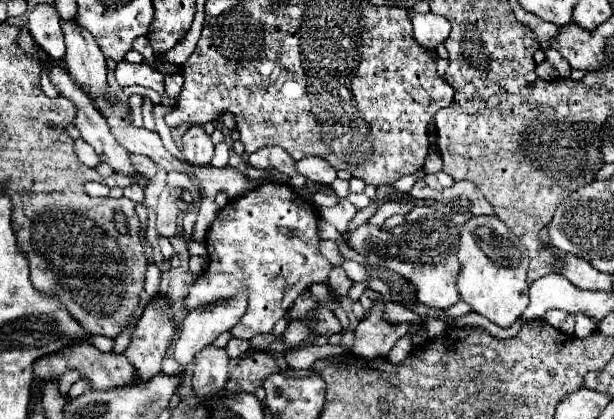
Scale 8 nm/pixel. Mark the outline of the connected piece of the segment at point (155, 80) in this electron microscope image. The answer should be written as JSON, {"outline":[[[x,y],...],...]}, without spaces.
{"outline":[[[121,61],[121,63],[117,63],[115,77],[117,77],[117,83],[121,87],[125,87],[125,85],[141,85],[141,87],[153,89],[161,97],[165,95],[163,73],[155,71],[149,63],[127,63],[127,61]]]}

